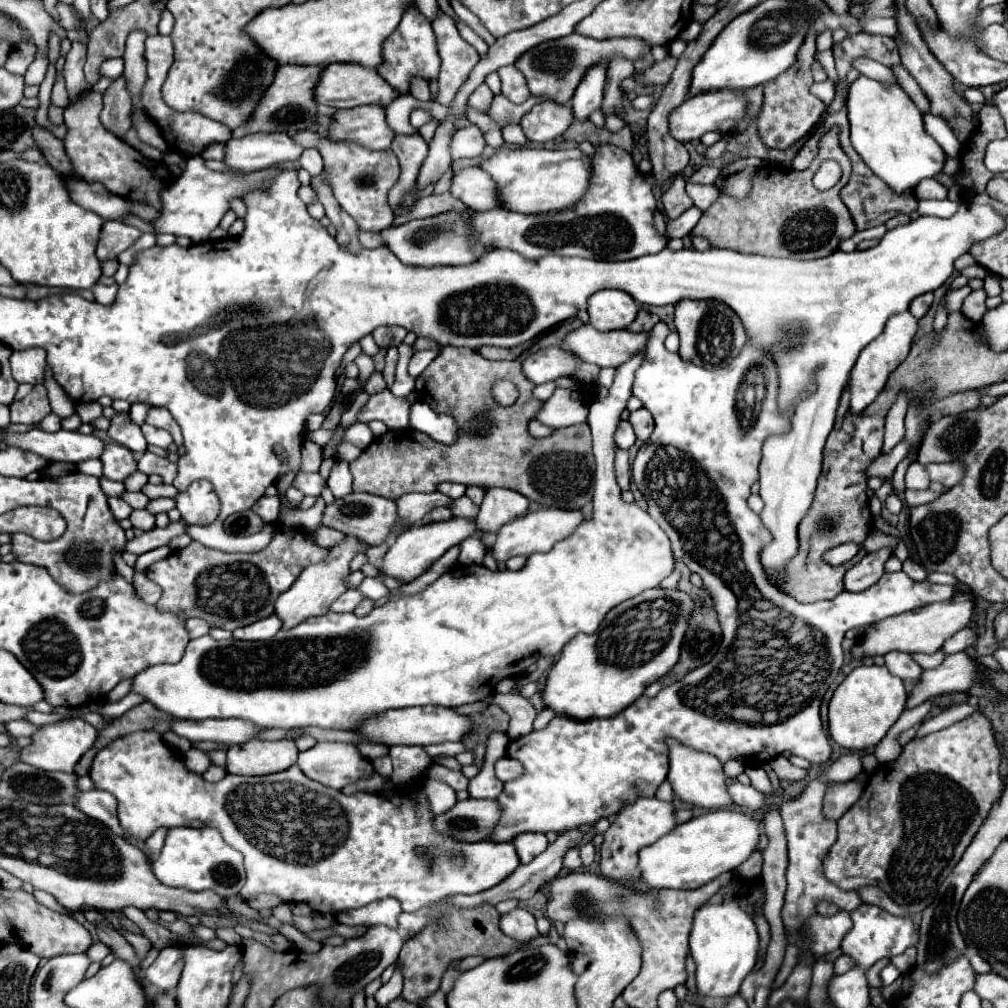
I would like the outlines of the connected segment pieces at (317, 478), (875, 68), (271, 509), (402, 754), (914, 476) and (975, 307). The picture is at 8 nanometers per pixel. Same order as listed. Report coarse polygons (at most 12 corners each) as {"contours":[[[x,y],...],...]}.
{"contours":[[[300,472],[294,482],[302,494],[318,496],[324,486],[320,474]],[[858,58],[854,68],[864,76],[898,84],[892,68],[874,62],[870,58]],[[264,496],[254,512],[264,522],[274,522],[280,510],[278,496]],[[390,746],[394,784],[418,780],[430,756],[420,746]],[[926,466],[908,468],[906,488],[926,490],[930,486]],[[974,290],[962,304],[962,314],[980,322],[986,314],[986,292]]]}

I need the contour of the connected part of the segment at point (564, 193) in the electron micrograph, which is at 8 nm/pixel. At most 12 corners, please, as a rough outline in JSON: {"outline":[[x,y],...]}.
{"outline":[[500,148],[480,164],[506,210],[546,214],[590,188],[582,150]]}

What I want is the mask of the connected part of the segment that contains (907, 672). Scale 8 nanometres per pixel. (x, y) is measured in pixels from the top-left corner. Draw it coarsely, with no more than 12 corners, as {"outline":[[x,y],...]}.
{"outline":[[904,652],[884,654],[886,668],[898,678],[918,680],[922,668]]}

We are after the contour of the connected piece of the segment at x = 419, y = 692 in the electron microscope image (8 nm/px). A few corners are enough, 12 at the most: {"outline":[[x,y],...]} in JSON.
{"outline":[[590,404],[592,518],[520,570],[366,616],[190,640],[132,692],[176,718],[356,730],[488,698],[674,570]]}

